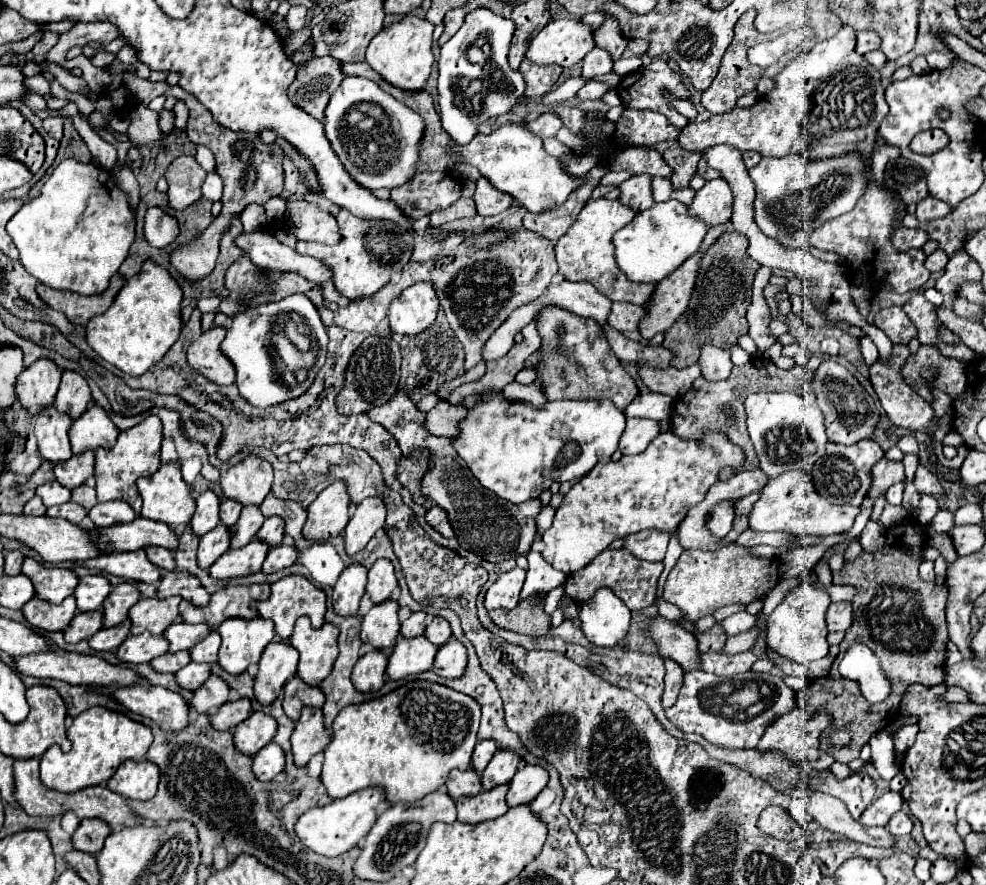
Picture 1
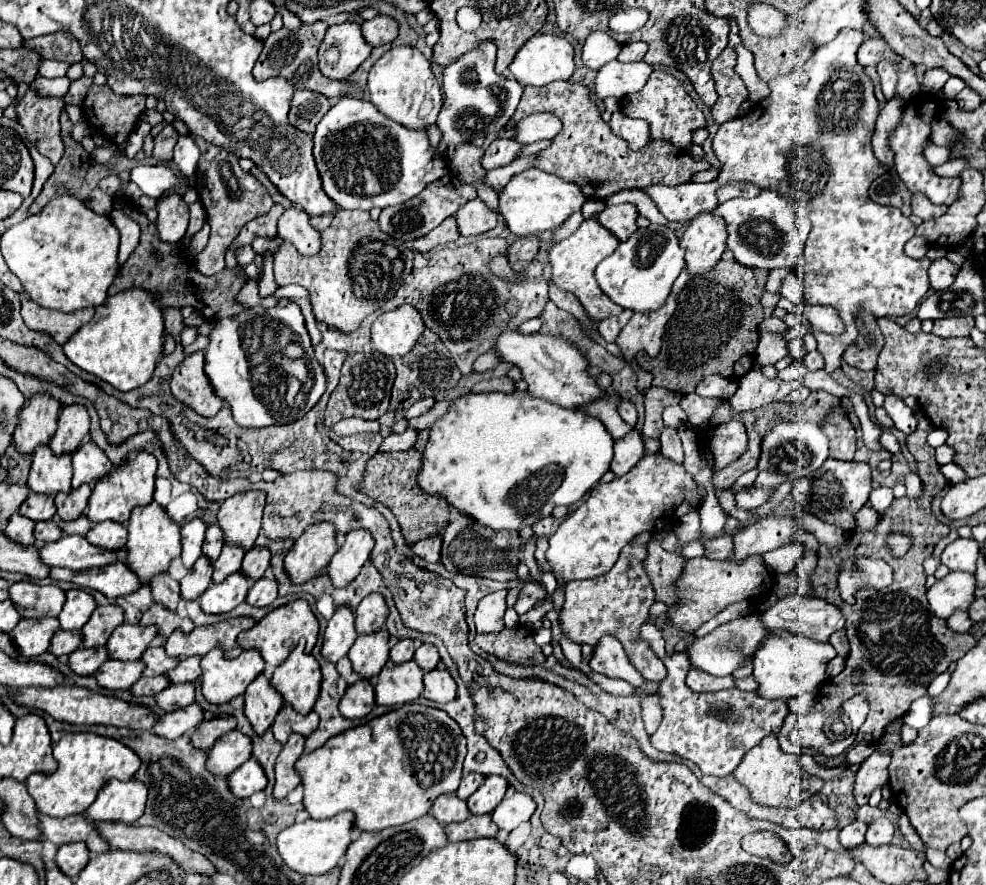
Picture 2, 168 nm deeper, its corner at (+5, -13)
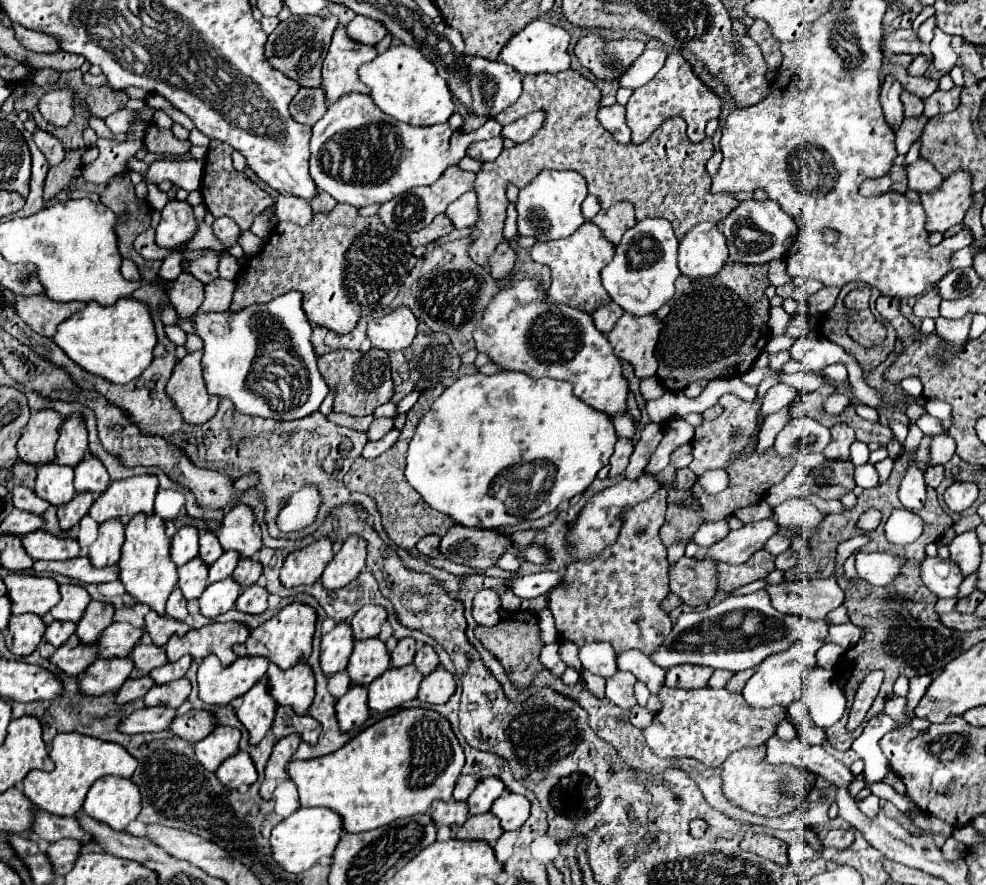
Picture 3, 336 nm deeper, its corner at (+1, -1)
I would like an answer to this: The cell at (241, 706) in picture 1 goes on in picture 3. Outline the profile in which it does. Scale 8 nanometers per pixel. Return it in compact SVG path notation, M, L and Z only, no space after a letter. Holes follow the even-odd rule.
M189 710L187 714L177 716L167 730L183 740L197 742L213 730L213 714L207 710Z

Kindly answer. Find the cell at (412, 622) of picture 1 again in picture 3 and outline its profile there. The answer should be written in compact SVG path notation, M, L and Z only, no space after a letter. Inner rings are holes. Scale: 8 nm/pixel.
M403 638L399 640L397 648L393 650L391 654L391 666L393 668L401 668L401 666L407 666L413 662L413 656L415 656L415 640L413 638Z

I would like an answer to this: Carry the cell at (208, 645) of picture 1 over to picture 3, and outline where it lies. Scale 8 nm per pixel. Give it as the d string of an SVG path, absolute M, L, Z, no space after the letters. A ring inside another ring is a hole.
M179 658L177 662L167 662L165 666L155 668L149 676L155 680L155 684L169 684L173 680L183 678L189 664L191 664L191 658Z

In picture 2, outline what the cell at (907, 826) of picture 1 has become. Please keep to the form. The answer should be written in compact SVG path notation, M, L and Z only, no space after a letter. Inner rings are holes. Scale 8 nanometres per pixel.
M875 818L871 824L869 824L869 830L867 830L867 844L889 844L893 840L893 832L895 832L895 826L891 820L887 818Z

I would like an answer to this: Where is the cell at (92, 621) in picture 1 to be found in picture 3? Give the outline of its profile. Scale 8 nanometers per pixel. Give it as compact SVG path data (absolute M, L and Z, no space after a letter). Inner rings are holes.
M53 620L51 624L47 624L43 640L57 648L57 646L61 646L73 634L73 630L75 630L73 622L57 622L57 620Z

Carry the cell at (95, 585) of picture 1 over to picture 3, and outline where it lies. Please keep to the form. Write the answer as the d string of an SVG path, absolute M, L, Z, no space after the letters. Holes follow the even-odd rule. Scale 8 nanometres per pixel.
M63 584L59 586L61 590L61 600L51 608L53 620L69 620L69 622L79 622L81 614L85 612L85 606L91 602L89 592L83 586L75 584Z

